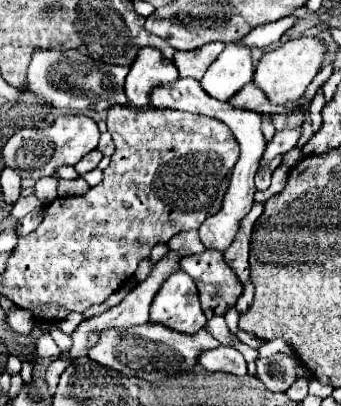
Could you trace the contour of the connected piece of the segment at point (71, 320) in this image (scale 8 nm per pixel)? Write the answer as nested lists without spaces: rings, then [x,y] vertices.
[[[78,312],[68,314],[68,316],[60,322],[60,328],[62,328],[66,334],[70,334],[70,332],[74,332],[74,328],[76,328],[82,320],[84,320],[84,314],[78,314]]]

